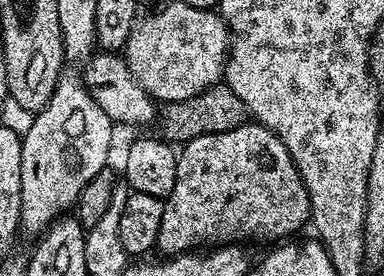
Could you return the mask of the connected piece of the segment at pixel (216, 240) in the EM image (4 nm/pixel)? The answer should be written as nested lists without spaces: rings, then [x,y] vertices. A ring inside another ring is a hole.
[[[245,122],[234,130],[194,138],[179,149],[174,190],[164,200],[162,230],[158,230],[156,248],[169,257],[182,256],[197,246],[248,242],[244,240],[280,242],[291,237],[288,235],[298,231],[303,224],[307,225],[311,215],[312,203],[308,191],[286,146],[266,126]]]

